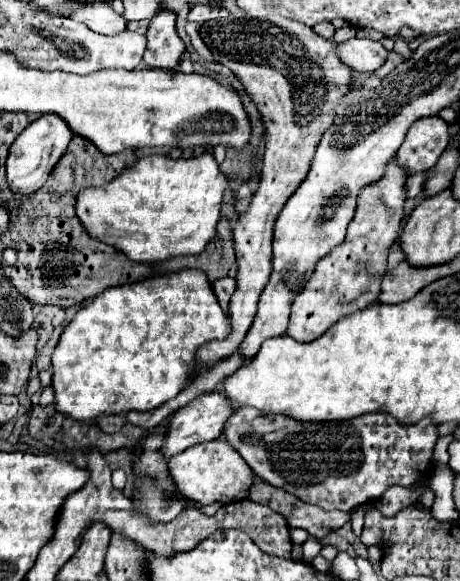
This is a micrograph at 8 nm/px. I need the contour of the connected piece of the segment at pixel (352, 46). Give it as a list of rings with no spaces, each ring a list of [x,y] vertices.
[[[349,39],[343,43],[337,43],[339,49],[339,59],[351,67],[351,71],[361,71],[361,73],[373,73],[379,69],[385,59],[387,59],[387,49],[379,41],[371,39]]]

